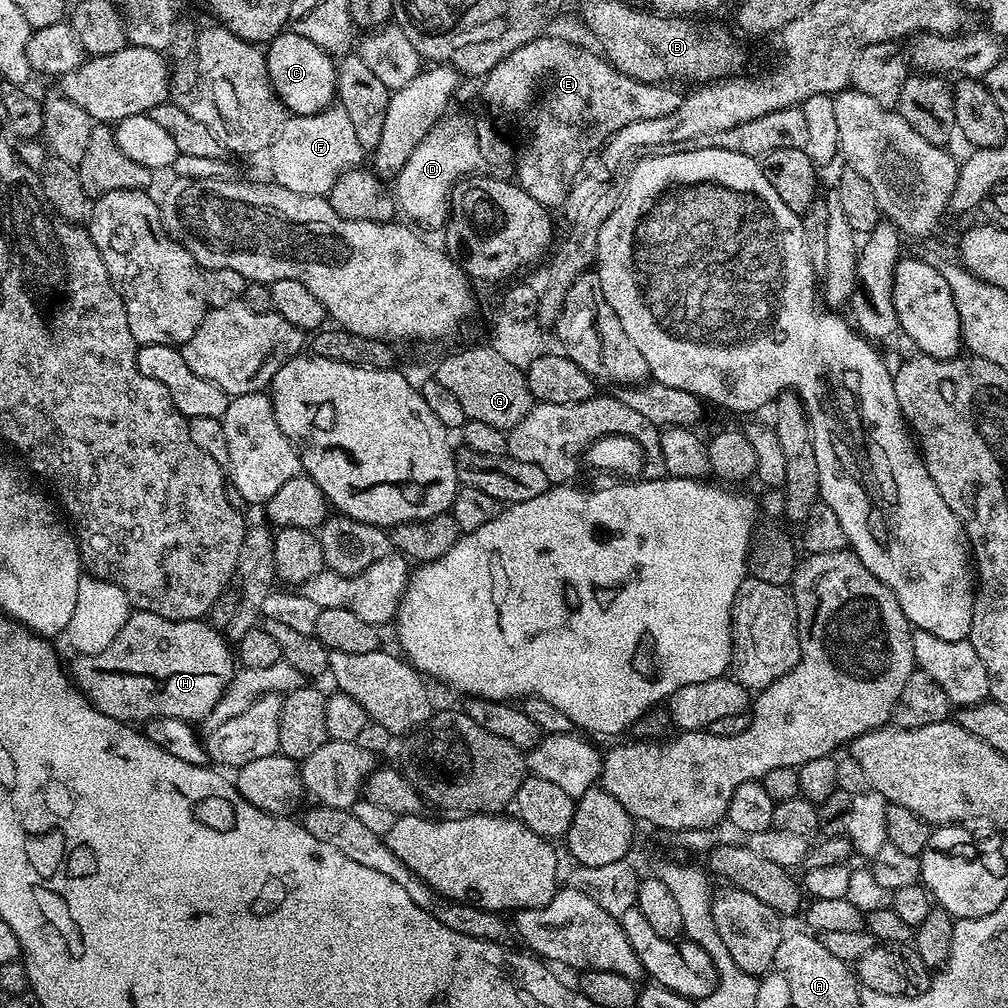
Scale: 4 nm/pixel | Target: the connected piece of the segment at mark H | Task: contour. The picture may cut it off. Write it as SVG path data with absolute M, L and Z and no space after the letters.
M139 610L129 615L126 626L118 630L118 638L114 638L114 642L110 642L106 650L98 650L98 654L85 656L76 654L73 657L70 675L79 692L102 714L125 722L143 722L150 718L202 722L214 708L214 702L222 698L226 686L230 686L232 675L238 667L233 649L222 635L221 629L212 627L203 619L167 620L158 614Z

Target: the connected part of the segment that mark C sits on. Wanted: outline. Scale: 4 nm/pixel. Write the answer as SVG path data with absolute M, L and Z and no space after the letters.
M290 30L278 33L275 38L268 41L264 61L274 90L291 115L318 114L337 99L337 61L318 46L314 46L314 42L302 38L302 34L294 34Z

